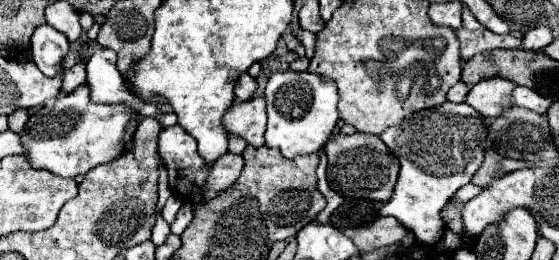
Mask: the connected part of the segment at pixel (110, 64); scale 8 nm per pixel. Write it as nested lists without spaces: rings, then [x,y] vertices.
[[[98,49],[92,53],[92,57],[86,63],[88,79],[86,83],[90,85],[92,91],[92,101],[96,103],[130,103],[132,109],[136,109],[142,117],[154,117],[158,119],[164,127],[170,127],[176,123],[174,113],[160,113],[156,105],[144,105],[140,103],[126,87],[122,81],[122,75],[118,75],[116,69],[116,53],[110,49]]]

